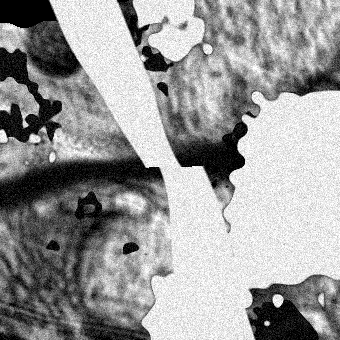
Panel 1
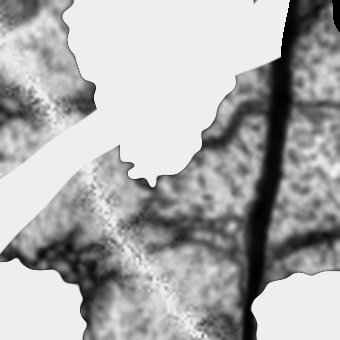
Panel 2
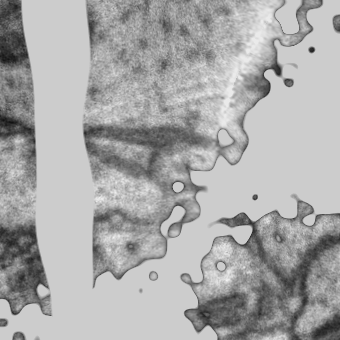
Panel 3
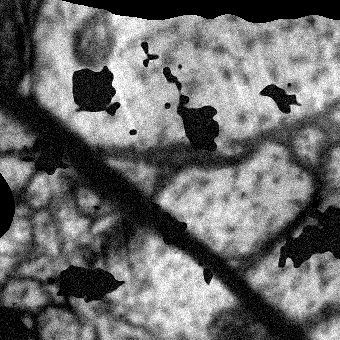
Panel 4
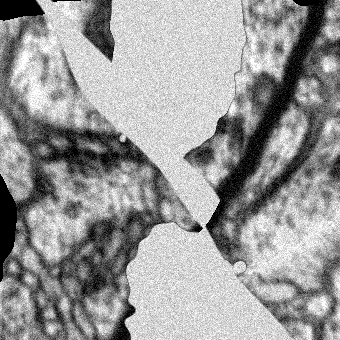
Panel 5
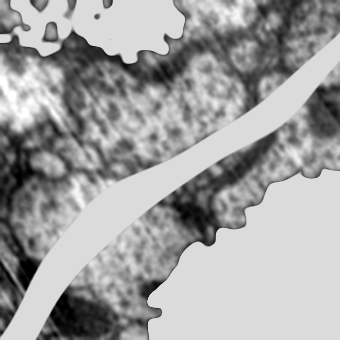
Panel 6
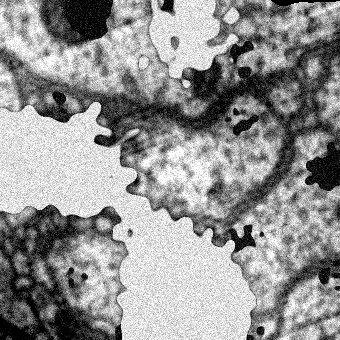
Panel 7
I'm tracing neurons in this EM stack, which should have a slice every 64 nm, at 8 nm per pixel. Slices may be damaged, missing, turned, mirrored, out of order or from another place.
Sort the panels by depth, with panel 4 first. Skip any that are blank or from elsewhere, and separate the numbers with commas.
4, 3, 2, 1, 6, 5, 7

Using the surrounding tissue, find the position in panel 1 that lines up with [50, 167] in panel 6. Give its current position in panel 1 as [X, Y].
[134, 204]

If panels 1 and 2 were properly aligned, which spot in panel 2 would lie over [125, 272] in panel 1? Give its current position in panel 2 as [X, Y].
[132, 328]

